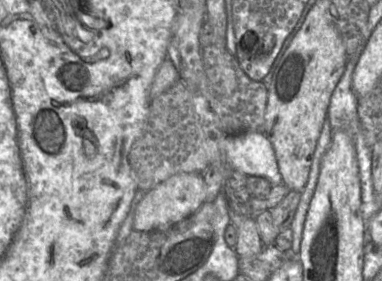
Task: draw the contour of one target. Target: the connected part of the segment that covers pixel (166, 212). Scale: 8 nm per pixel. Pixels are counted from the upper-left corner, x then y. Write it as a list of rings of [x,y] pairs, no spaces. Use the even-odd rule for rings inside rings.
[[[177,173],[148,191],[138,191],[134,197],[137,205],[134,230],[160,231],[175,225],[195,213],[206,201],[206,185],[200,173]],[[143,194],[143,196],[142,196]]]

